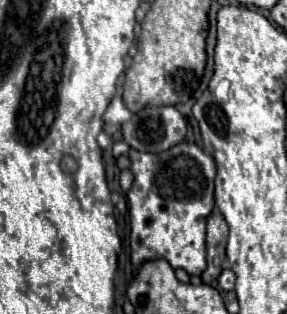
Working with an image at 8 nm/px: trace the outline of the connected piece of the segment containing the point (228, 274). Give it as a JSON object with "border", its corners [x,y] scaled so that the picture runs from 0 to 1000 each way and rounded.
{"border":[[[784,854],[784,860],[770,866],[770,879],[763,879],[763,917],[770,917],[777,930],[805,930],[812,911],[819,911],[819,873],[812,873],[798,854]]]}

